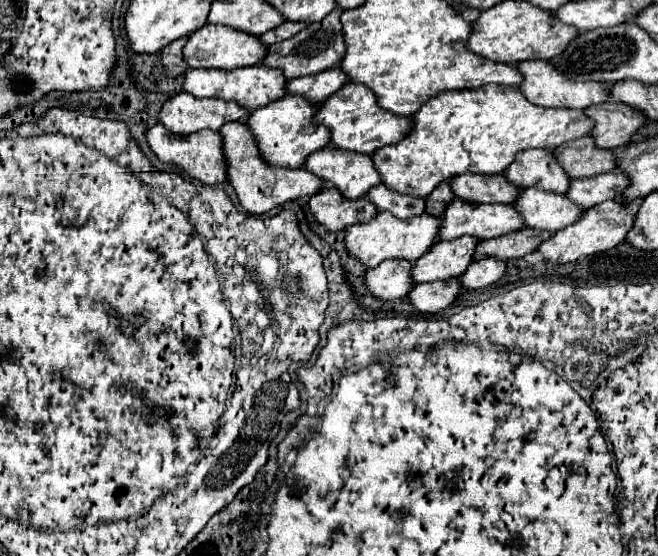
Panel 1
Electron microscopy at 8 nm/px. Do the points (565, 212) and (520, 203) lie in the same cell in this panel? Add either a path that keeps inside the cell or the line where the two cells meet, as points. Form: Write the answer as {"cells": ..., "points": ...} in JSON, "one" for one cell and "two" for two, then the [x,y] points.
{"cells":"one","points":[[529,217]]}

